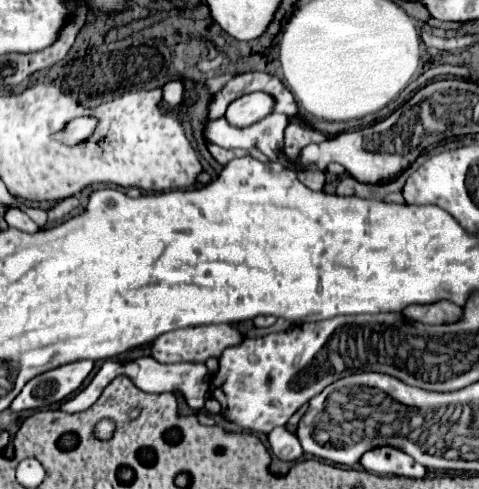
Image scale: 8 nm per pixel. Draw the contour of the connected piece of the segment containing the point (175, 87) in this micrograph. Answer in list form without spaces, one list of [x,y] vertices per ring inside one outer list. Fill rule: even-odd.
[[[172,80],[168,84],[162,86],[162,100],[174,108],[174,106],[180,106],[184,102],[184,86],[180,80]]]

